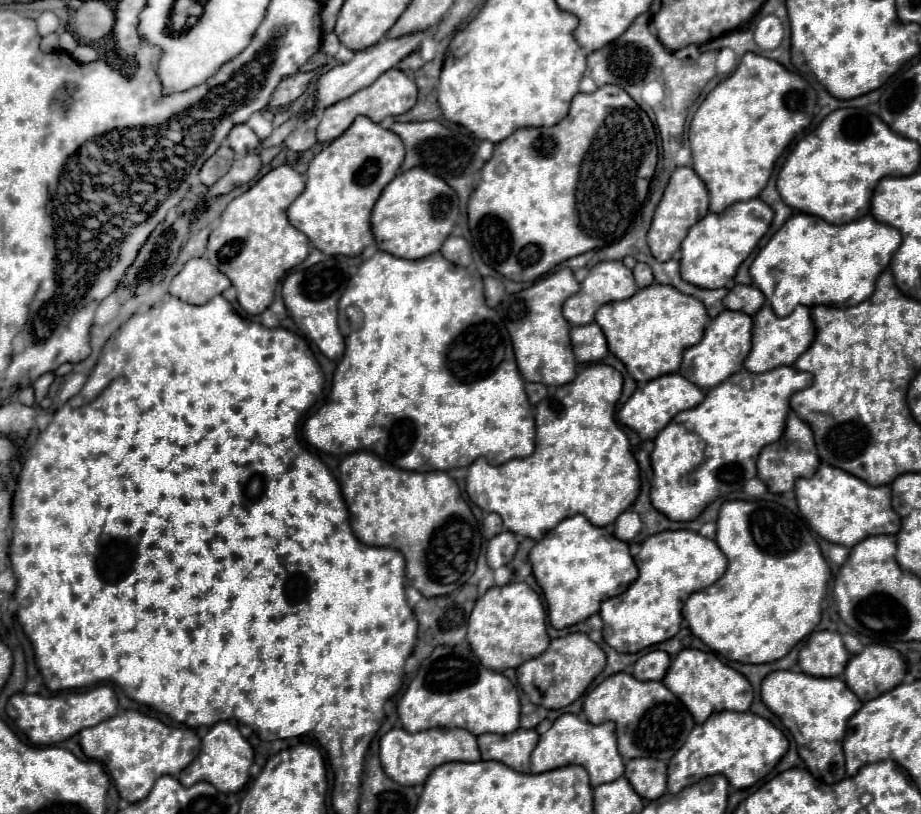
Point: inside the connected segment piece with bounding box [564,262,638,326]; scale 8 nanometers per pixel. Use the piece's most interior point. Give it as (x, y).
(607, 282)

